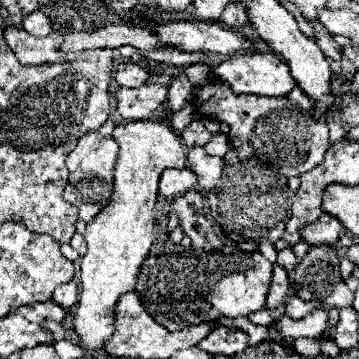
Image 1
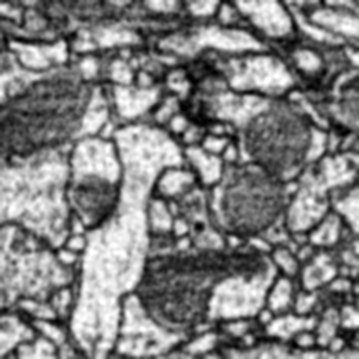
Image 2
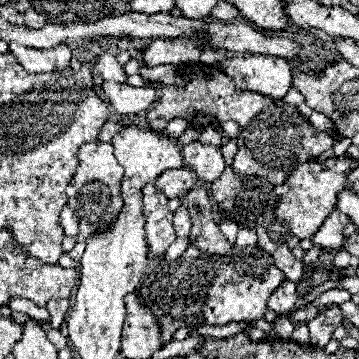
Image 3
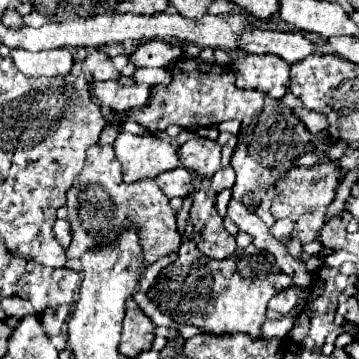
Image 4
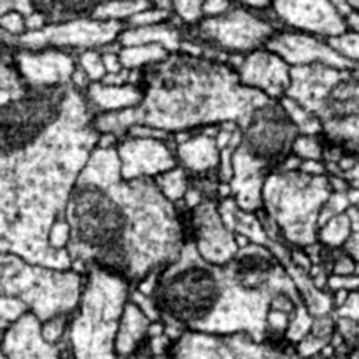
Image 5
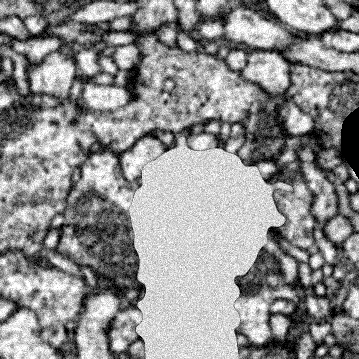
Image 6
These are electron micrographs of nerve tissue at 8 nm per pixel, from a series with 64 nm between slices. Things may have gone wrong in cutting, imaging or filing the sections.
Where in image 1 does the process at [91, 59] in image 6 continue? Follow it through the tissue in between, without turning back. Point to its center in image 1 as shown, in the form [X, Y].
[129, 75]

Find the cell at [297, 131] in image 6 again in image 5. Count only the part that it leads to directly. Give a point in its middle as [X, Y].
[307, 124]

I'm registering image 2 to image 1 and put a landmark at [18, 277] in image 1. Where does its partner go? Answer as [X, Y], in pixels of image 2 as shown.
[18, 277]

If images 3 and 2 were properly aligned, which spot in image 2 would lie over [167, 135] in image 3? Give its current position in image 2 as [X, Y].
[167, 135]

